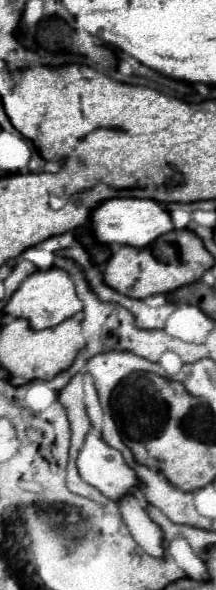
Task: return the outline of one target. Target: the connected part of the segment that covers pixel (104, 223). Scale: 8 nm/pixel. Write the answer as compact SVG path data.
M117 197L103 201L91 213L91 223L95 227L95 237L101 243L119 243L119 245L133 245L144 248L151 245L159 235L169 233L173 229L171 215L153 199L135 199L135 197Z

